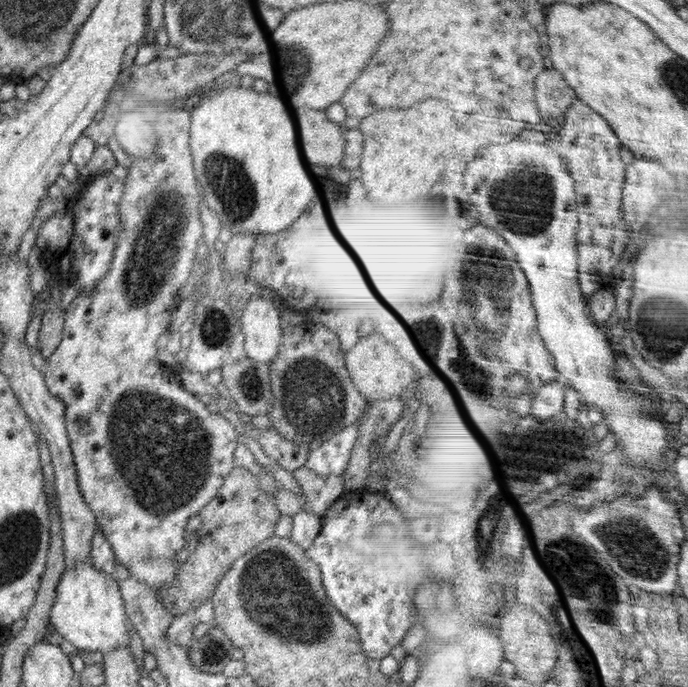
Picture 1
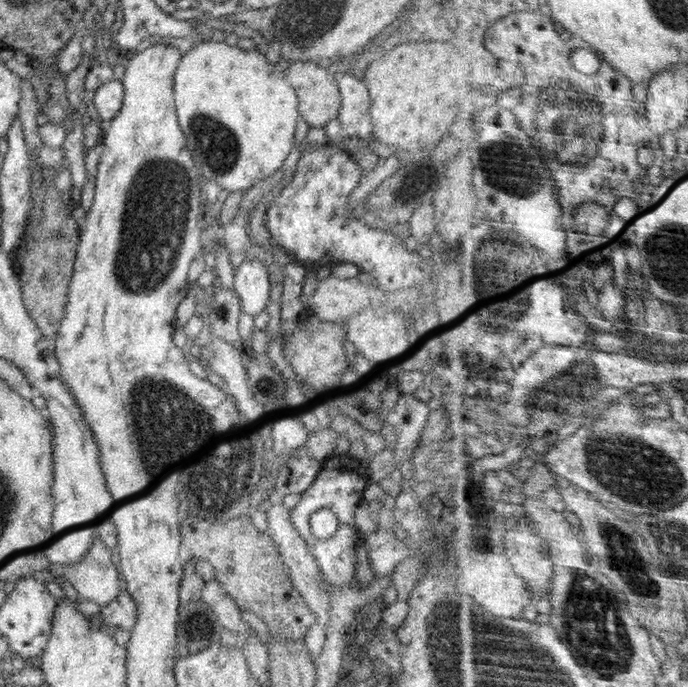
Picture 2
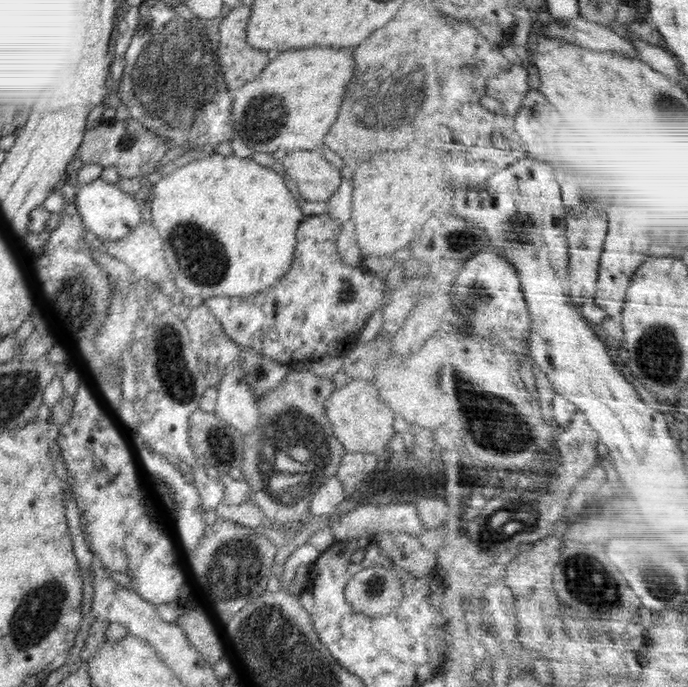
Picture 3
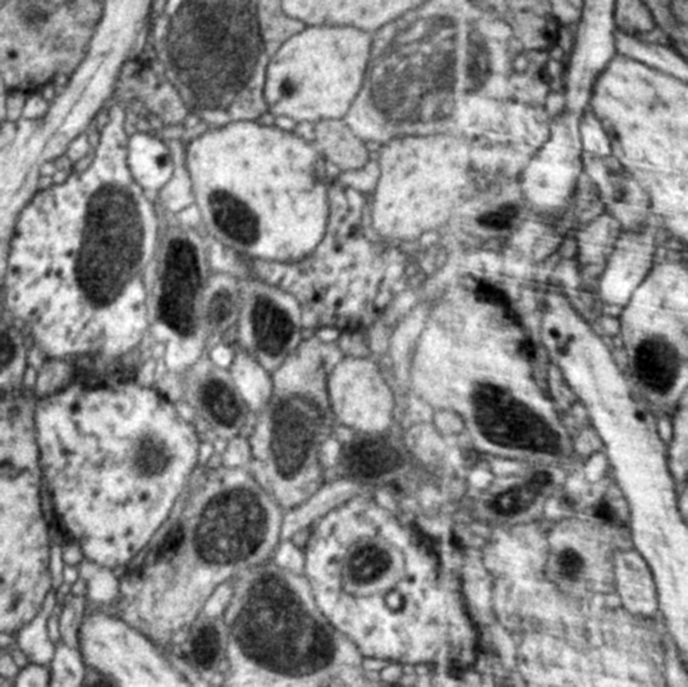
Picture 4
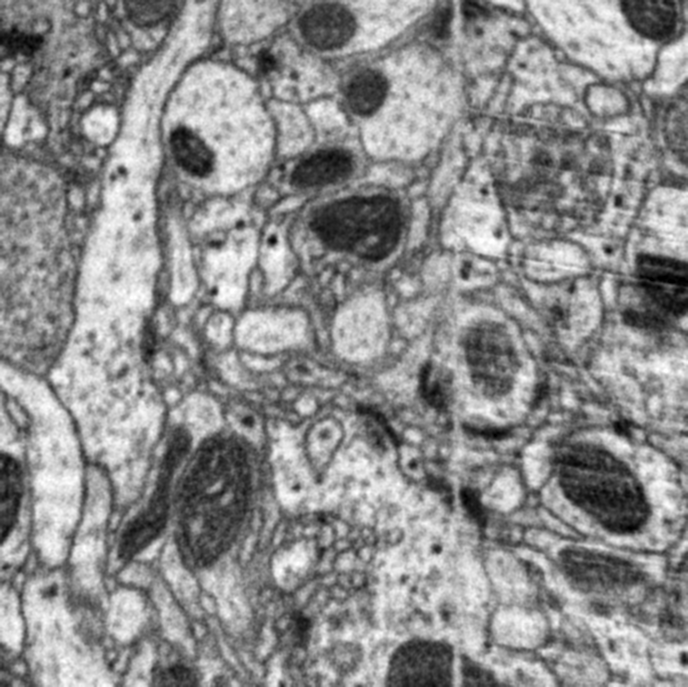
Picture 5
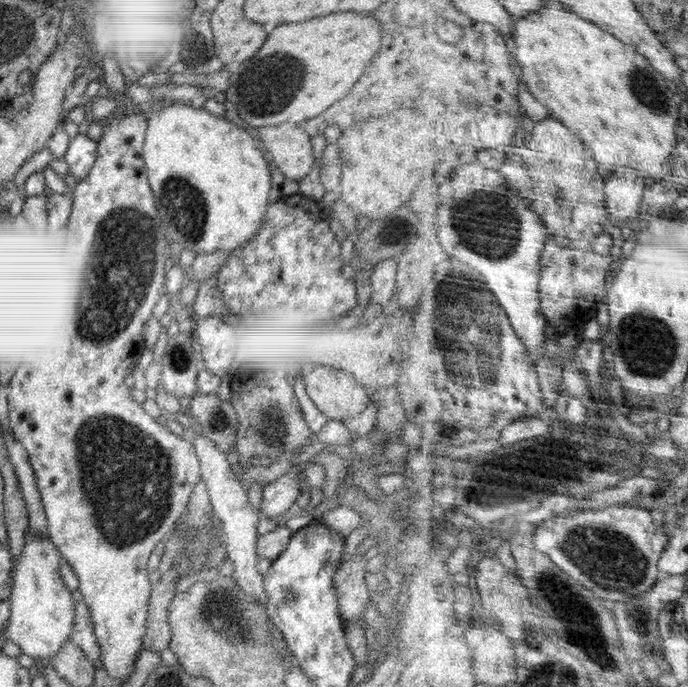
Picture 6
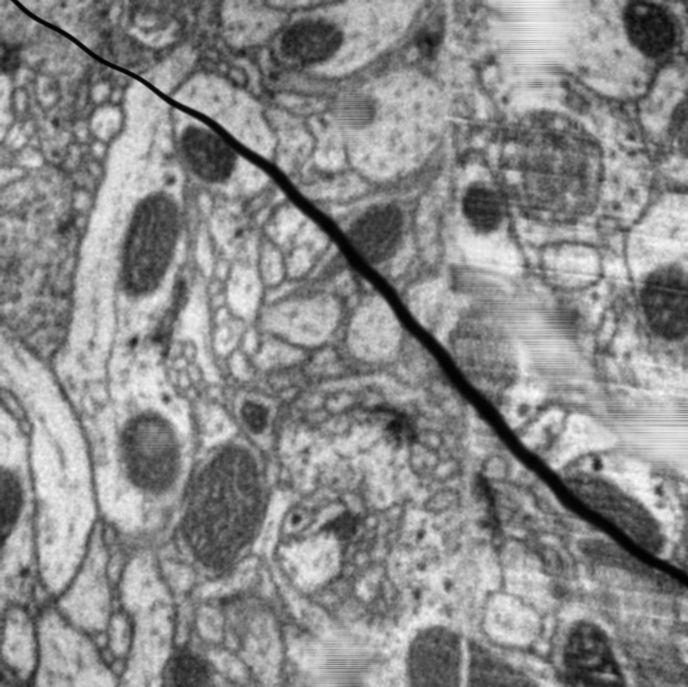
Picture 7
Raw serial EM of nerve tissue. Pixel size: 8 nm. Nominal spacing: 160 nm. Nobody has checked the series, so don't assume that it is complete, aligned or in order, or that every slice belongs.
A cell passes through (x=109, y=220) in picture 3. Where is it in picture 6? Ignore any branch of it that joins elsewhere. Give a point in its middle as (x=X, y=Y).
(x=80, y=156)

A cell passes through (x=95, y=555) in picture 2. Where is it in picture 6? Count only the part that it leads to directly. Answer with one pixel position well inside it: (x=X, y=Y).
(x=72, y=664)

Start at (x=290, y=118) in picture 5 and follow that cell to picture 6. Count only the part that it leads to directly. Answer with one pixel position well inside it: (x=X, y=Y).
(x=291, y=149)

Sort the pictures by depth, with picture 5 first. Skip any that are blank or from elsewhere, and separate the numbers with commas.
5, 7, 2, 6, 1, 3, 4

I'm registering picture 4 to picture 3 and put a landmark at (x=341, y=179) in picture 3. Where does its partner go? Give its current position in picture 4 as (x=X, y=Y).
(x=364, y=151)

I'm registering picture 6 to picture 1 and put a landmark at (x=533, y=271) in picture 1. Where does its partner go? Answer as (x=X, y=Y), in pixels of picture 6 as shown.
(x=509, y=294)

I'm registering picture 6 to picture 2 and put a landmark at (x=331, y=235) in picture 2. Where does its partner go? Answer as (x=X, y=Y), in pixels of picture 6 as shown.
(x=292, y=289)

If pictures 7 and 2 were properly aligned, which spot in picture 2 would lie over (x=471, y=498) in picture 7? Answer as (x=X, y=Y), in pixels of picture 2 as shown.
(x=462, y=461)

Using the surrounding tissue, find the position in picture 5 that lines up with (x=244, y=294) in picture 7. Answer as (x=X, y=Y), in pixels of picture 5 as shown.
(x=237, y=302)

